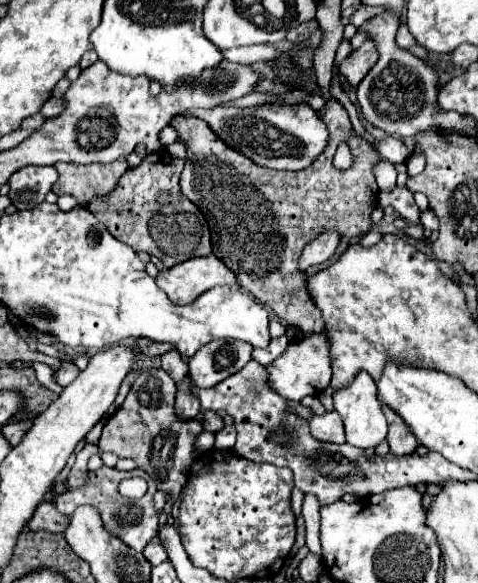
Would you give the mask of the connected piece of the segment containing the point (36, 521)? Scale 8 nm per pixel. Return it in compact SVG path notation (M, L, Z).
M43 501L37 513L29 521L31 531L49 531L49 533L65 533L69 525L69 517L61 515L53 503Z

